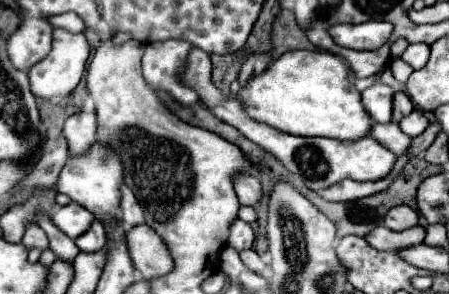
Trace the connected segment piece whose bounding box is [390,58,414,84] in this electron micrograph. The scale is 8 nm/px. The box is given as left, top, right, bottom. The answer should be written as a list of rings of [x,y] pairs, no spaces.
[[[396,58],[396,60],[390,64],[390,70],[392,70],[394,78],[396,78],[400,84],[404,84],[404,82],[408,80],[408,76],[414,72],[412,66],[408,66],[408,64],[406,64],[404,60],[400,60],[400,58]]]

